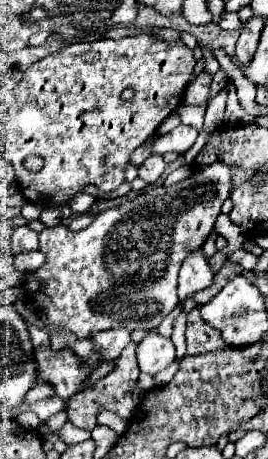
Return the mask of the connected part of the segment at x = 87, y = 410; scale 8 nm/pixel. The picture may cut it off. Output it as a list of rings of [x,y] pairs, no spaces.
[[[131,342],[131,344],[123,350],[123,354],[121,354],[121,358],[117,360],[115,368],[113,368],[105,378],[101,378],[101,380],[95,382],[91,388],[87,388],[87,390],[83,390],[83,392],[77,392],[75,396],[69,398],[69,402],[67,402],[67,404],[69,404],[69,408],[67,408],[67,418],[69,418],[71,424],[91,432],[97,425],[97,410],[99,410],[99,408],[111,410],[111,412],[115,412],[115,414],[135,414],[135,408],[137,408],[137,406],[135,406],[133,398],[131,398],[131,392],[133,392],[133,388],[135,388],[135,384],[137,384],[137,378],[139,378],[139,366],[137,366],[137,360],[135,360],[135,348],[137,348],[137,346]]]

